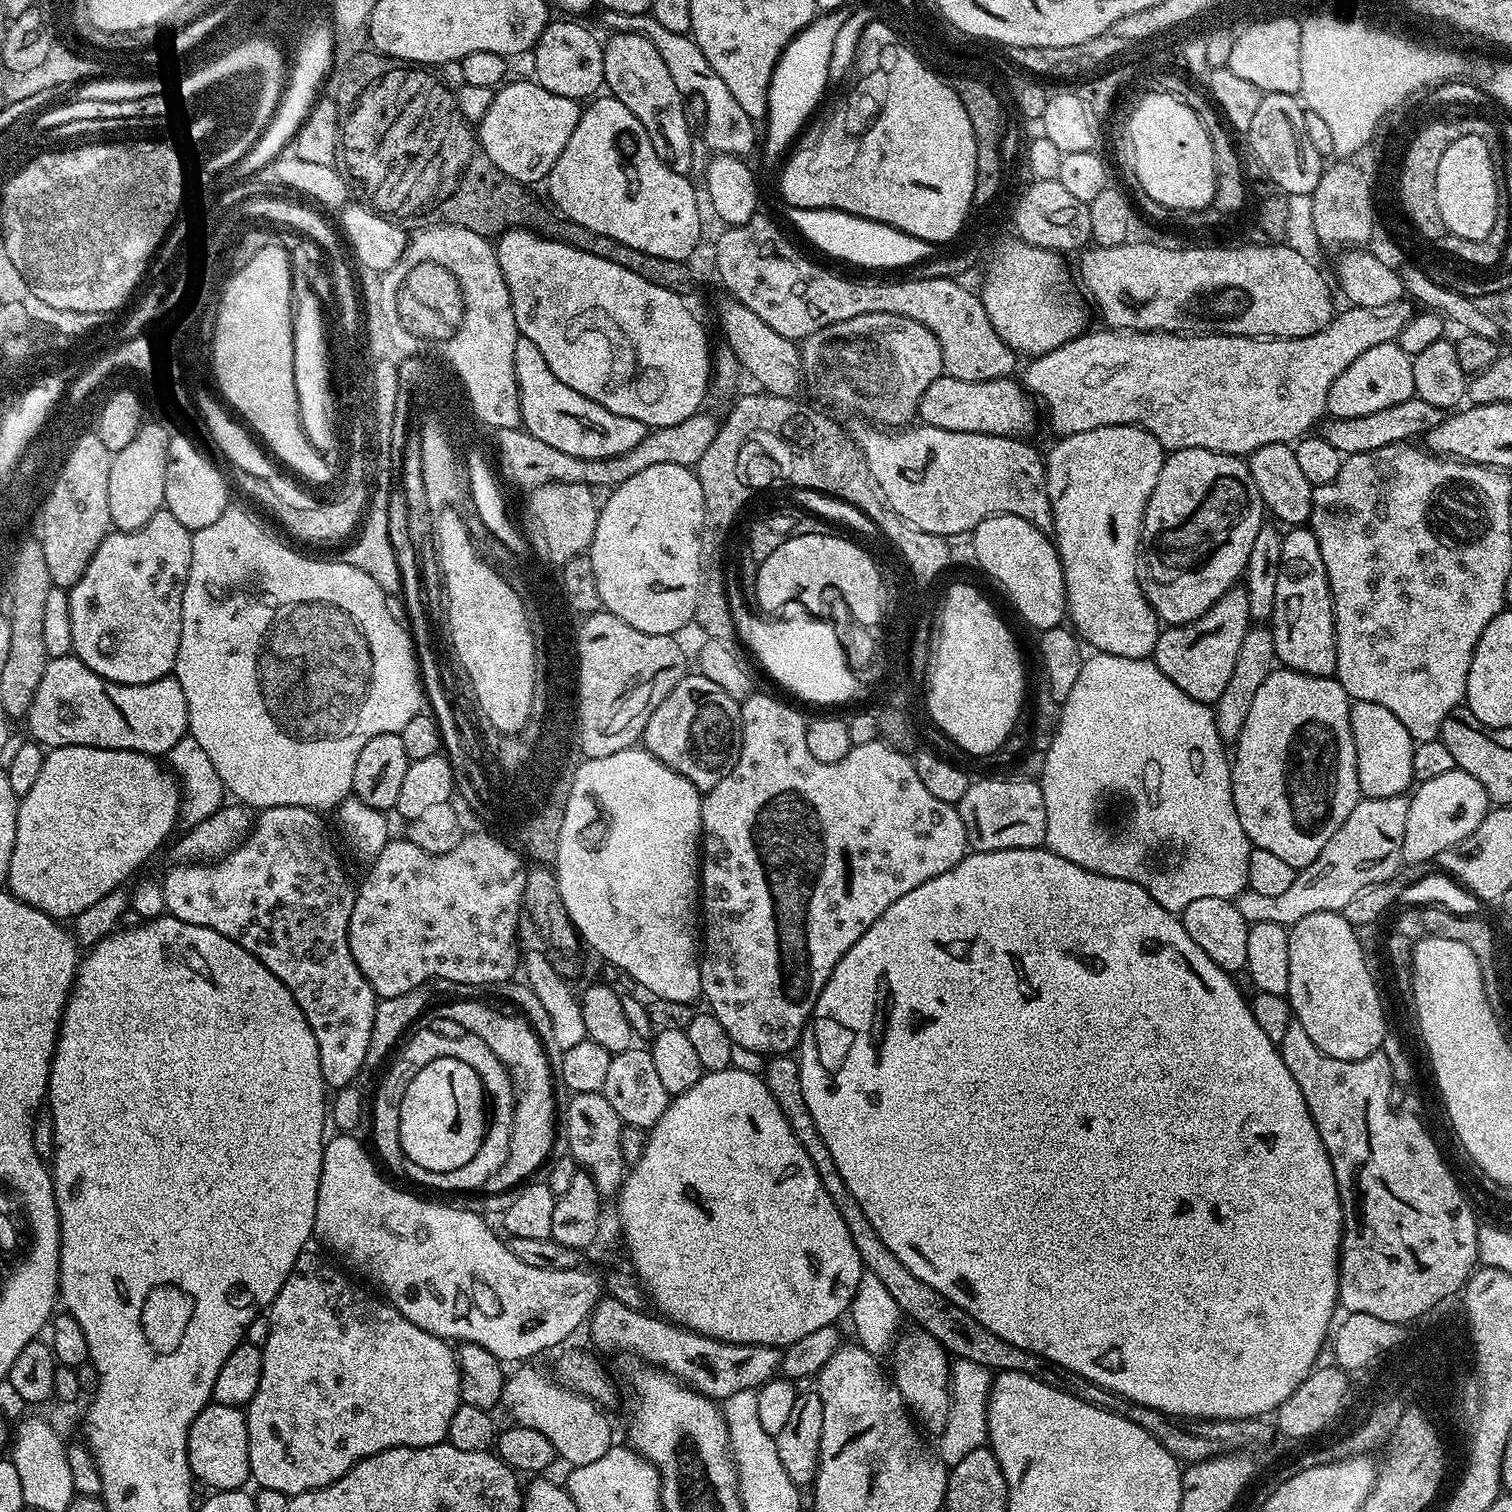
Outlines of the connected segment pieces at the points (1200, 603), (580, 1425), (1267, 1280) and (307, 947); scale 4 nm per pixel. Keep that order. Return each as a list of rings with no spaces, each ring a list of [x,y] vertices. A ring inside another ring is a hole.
[[[1205,448],[1169,451],[1144,511],[1144,527],[1140,529],[1144,547],[1144,596],[1156,611],[1157,620],[1168,626],[1194,622],[1194,618],[1202,618],[1222,594],[1237,587],[1250,558],[1250,549],[1254,547],[1254,538],[1258,538],[1258,530],[1265,527],[1264,516],[1262,494],[1258,494],[1258,486],[1254,486],[1254,478],[1241,457]]]
[[[521,1365],[517,1367],[520,1369],[505,1379],[501,1405],[506,1406],[517,1425],[545,1434],[557,1455],[571,1467],[586,1466],[602,1458],[614,1446],[612,1426],[602,1414],[603,1409],[595,1401],[534,1365]]]
[[[1041,846],[1041,847],[1038,847],[1038,848],[1019,848],[1019,849],[1018,849],[1018,850],[1002,850],[1002,851],[1001,851],[1001,852],[977,852],[977,851],[973,851],[973,852],[972,852],[972,853],[971,853],[971,854],[969,854],[969,855],[967,855],[967,856],[965,856],[965,858],[964,858],[964,860],[963,860],[963,861],[962,861],[962,862],[958,862],[958,866],[954,866],[954,867],[953,867],[953,868],[951,868],[951,869],[950,869],[950,870],[946,870],[946,874],[938,874],[938,878],[930,878],[930,882],[922,882],[922,886],[918,886],[918,890],[910,890],[910,894],[905,894],[905,896],[903,896],[903,898],[898,898],[898,902],[894,902],[894,906],[890,906],[890,910],[886,910],[886,914],[882,914],[882,918],[878,918],[878,922],[874,922],[874,926],[870,926],[870,930],[866,930],[866,934],[862,934],[862,938],[858,938],[858,942],[854,942],[854,946],[850,946],[850,950],[846,950],[846,954],[845,954],[845,955],[844,955],[844,956],[843,956],[843,958],[842,958],[842,959],[841,959],[841,960],[840,960],[840,961],[839,961],[839,962],[838,962],[838,966],[834,966],[834,974],[830,974],[830,978],[829,978],[829,979],[828,979],[828,981],[827,981],[827,982],[826,982],[826,986],[822,986],[822,990],[821,990],[821,991],[820,991],[820,993],[819,993],[819,994],[818,994],[818,1002],[817,1002],[817,1003],[816,1003],[816,1005],[815,1005],[815,1006],[814,1006],[814,1010],[813,1010],[813,1011],[812,1011],[812,1017],[810,1017],[810,1018],[809,1018],[809,1020],[808,1020],[808,1023],[807,1023],[807,1024],[805,1024],[805,1025],[804,1025],[804,1035],[803,1035],[803,1036],[801,1036],[801,1038],[800,1038],[800,1042],[799,1042],[799,1045],[798,1045],[798,1061],[799,1061],[799,1066],[800,1066],[800,1082],[801,1082],[801,1094],[802,1094],[802,1095],[803,1095],[803,1097],[804,1097],[804,1098],[806,1098],[806,1106],[810,1106],[810,1115],[812,1115],[812,1117],[813,1117],[813,1118],[814,1118],[814,1126],[818,1126],[818,1134],[822,1134],[822,1138],[823,1138],[823,1140],[824,1140],[824,1141],[826,1141],[826,1146],[827,1146],[827,1148],[828,1148],[828,1149],[830,1149],[830,1155],[831,1155],[831,1156],[833,1156],[833,1157],[834,1157],[834,1162],[835,1162],[835,1163],[836,1163],[836,1165],[837,1165],[837,1166],[838,1166],[838,1174],[842,1174],[842,1182],[846,1182],[846,1186],[850,1186],[850,1194],[854,1194],[854,1198],[858,1198],[858,1206],[862,1206],[862,1210],[866,1210],[866,1218],[870,1218],[870,1226],[874,1226],[874,1230],[878,1230],[878,1238],[882,1238],[882,1242],[886,1242],[886,1246],[890,1246],[890,1251],[891,1251],[891,1252],[892,1252],[892,1253],[894,1253],[894,1258],[898,1258],[898,1262],[902,1262],[902,1266],[906,1266],[906,1270],[910,1270],[910,1274],[914,1274],[914,1278],[922,1278],[922,1282],[926,1282],[926,1286],[934,1286],[934,1290],[938,1290],[938,1294],[942,1294],[942,1295],[943,1295],[943,1296],[945,1296],[945,1297],[946,1297],[946,1298],[950,1298],[950,1302],[954,1302],[954,1306],[962,1306],[962,1310],[966,1310],[966,1314],[974,1314],[974,1318],[978,1318],[978,1322],[982,1322],[982,1326],[986,1326],[986,1330],[994,1330],[994,1334],[998,1334],[998,1338],[1006,1338],[1006,1342],[1014,1342],[1014,1346],[1022,1346],[1022,1350],[1026,1350],[1026,1351],[1027,1351],[1027,1352],[1032,1352],[1032,1353],[1033,1353],[1033,1354],[1035,1354],[1035,1356],[1041,1356],[1041,1357],[1042,1357],[1042,1358],[1046,1358],[1046,1359],[1047,1359],[1047,1360],[1049,1360],[1049,1361],[1050,1361],[1050,1362],[1054,1362],[1054,1363],[1055,1363],[1055,1364],[1057,1364],[1057,1365],[1058,1365],[1058,1366],[1064,1366],[1064,1367],[1065,1367],[1065,1368],[1066,1368],[1066,1370],[1068,1370],[1068,1371],[1073,1371],[1073,1372],[1074,1372],[1074,1373],[1075,1373],[1075,1374],[1078,1374],[1078,1375],[1081,1375],[1081,1376],[1082,1376],[1082,1378],[1086,1378],[1086,1379],[1088,1379],[1088,1380],[1089,1380],[1089,1381],[1090,1381],[1090,1382],[1092,1382],[1092,1383],[1096,1383],[1096,1384],[1097,1384],[1097,1385],[1098,1385],[1098,1386],[1100,1386],[1100,1387],[1104,1387],[1104,1388],[1105,1388],[1105,1389],[1106,1389],[1106,1391],[1110,1391],[1110,1392],[1116,1392],[1116,1393],[1117,1393],[1117,1394],[1118,1394],[1118,1395],[1120,1395],[1120,1396],[1124,1396],[1124,1397],[1125,1397],[1125,1398],[1126,1398],[1126,1399],[1128,1399],[1128,1400],[1131,1400],[1131,1401],[1132,1401],[1132,1402],[1134,1402],[1134,1403],[1140,1403],[1140,1404],[1141,1404],[1141,1405],[1142,1405],[1142,1406],[1146,1406],[1146,1407],[1152,1407],[1152,1408],[1153,1408],[1153,1409],[1154,1409],[1154,1410],[1158,1410],[1158,1411],[1162,1411],[1162,1412],[1164,1412],[1164,1414],[1165,1414],[1165,1415],[1167,1415],[1167,1416],[1171,1416],[1171,1417],[1179,1417],[1179,1418],[1183,1418],[1183,1419],[1186,1419],[1186,1420],[1250,1420],[1250,1419],[1253,1419],[1253,1418],[1264,1418],[1264,1417],[1267,1417],[1267,1416],[1268,1416],[1268,1415],[1269,1415],[1269,1414],[1272,1414],[1272,1413],[1275,1413],[1275,1411],[1276,1411],[1276,1409],[1277,1409],[1277,1408],[1280,1408],[1280,1407],[1281,1407],[1281,1406],[1282,1406],[1282,1402],[1286,1402],[1286,1398],[1290,1398],[1290,1394],[1294,1394],[1294,1390],[1298,1390],[1298,1386],[1302,1386],[1302,1382],[1303,1382],[1303,1381],[1304,1381],[1304,1380],[1305,1380],[1305,1379],[1306,1379],[1306,1378],[1307,1378],[1307,1377],[1308,1377],[1308,1373],[1309,1373],[1309,1372],[1311,1372],[1311,1371],[1313,1371],[1313,1369],[1315,1369],[1315,1368],[1316,1368],[1316,1367],[1317,1367],[1317,1364],[1318,1364],[1318,1361],[1316,1361],[1316,1359],[1318,1359],[1318,1358],[1319,1358],[1319,1356],[1320,1356],[1320,1347],[1322,1347],[1322,1346],[1323,1346],[1323,1344],[1324,1344],[1324,1347],[1325,1347],[1325,1344],[1326,1344],[1326,1341],[1327,1341],[1327,1340],[1328,1340],[1328,1339],[1329,1339],[1329,1336],[1330,1336],[1330,1329],[1331,1329],[1331,1328],[1332,1328],[1332,1327],[1333,1327],[1333,1324],[1334,1324],[1334,1319],[1333,1319],[1333,1320],[1332,1320],[1332,1315],[1334,1315],[1334,1314],[1335,1314],[1335,1312],[1338,1312],[1338,1297],[1339,1297],[1339,1294],[1340,1294],[1340,1236],[1341,1236],[1341,1235],[1342,1235],[1342,1233],[1344,1233],[1344,1215],[1343,1215],[1343,1214],[1342,1214],[1342,1206],[1341,1206],[1341,1205],[1340,1205],[1340,1195],[1339,1195],[1339,1194],[1338,1194],[1338,1186],[1337,1186],[1337,1185],[1336,1185],[1336,1179],[1335,1179],[1335,1178],[1334,1178],[1334,1166],[1333,1166],[1333,1165],[1332,1165],[1332,1163],[1331,1163],[1331,1162],[1330,1162],[1330,1158],[1329,1158],[1329,1157],[1328,1157],[1328,1155],[1327,1155],[1327,1154],[1326,1154],[1326,1146],[1322,1146],[1322,1138],[1321,1138],[1321,1137],[1320,1137],[1320,1135],[1319,1135],[1319,1134],[1318,1134],[1318,1130],[1317,1130],[1317,1129],[1316,1129],[1316,1127],[1315,1127],[1315,1126],[1314,1126],[1314,1118],[1313,1118],[1313,1117],[1312,1117],[1312,1115],[1311,1115],[1311,1114],[1310,1114],[1310,1110],[1309,1110],[1309,1109],[1308,1109],[1308,1107],[1307,1107],[1307,1106],[1306,1106],[1306,1098],[1302,1098],[1302,1090],[1298,1090],[1298,1082],[1294,1082],[1294,1074],[1290,1074],[1290,1070],[1286,1070],[1286,1062],[1282,1062],[1282,1054],[1281,1054],[1281,1053],[1280,1053],[1280,1049],[1279,1049],[1279,1047],[1278,1047],[1278,1046],[1277,1046],[1277,1044],[1275,1044],[1275,1043],[1274,1043],[1274,1042],[1270,1042],[1270,1038],[1266,1038],[1266,1033],[1265,1033],[1265,1032],[1264,1032],[1264,1031],[1262,1031],[1262,1030],[1261,1030],[1261,1029],[1260,1029],[1260,1028],[1259,1028],[1259,1026],[1258,1026],[1258,1022],[1254,1022],[1254,1014],[1253,1014],[1253,1013],[1252,1013],[1252,1006],[1251,1006],[1251,1003],[1249,1003],[1249,1001],[1248,1001],[1248,1000],[1247,1000],[1247,999],[1246,999],[1246,996],[1245,996],[1245,1000],[1244,1000],[1244,996],[1245,996],[1245,993],[1244,993],[1244,992],[1243,992],[1243,991],[1242,991],[1242,989],[1240,989],[1240,987],[1239,987],[1239,986],[1238,986],[1238,985],[1236,985],[1236,981],[1235,981],[1235,979],[1233,979],[1233,977],[1232,977],[1232,976],[1231,976],[1231,975],[1229,975],[1229,973],[1227,973],[1227,972],[1224,972],[1224,971],[1222,971],[1222,969],[1220,969],[1220,968],[1219,968],[1219,966],[1218,966],[1218,965],[1216,965],[1216,964],[1215,964],[1215,962],[1213,962],[1213,960],[1212,960],[1212,959],[1211,959],[1211,958],[1210,958],[1210,957],[1209,957],[1209,956],[1208,956],[1208,955],[1207,955],[1207,954],[1206,954],[1206,950],[1202,950],[1202,946],[1198,946],[1198,942],[1194,942],[1194,938],[1190,938],[1190,934],[1186,934],[1186,930],[1185,930],[1185,929],[1184,929],[1184,922],[1183,922],[1183,919],[1181,919],[1181,917],[1180,917],[1180,916],[1179,916],[1179,915],[1177,915],[1177,913],[1175,913],[1175,912],[1171,912],[1171,911],[1170,911],[1170,910],[1166,910],[1166,909],[1165,909],[1165,908],[1163,908],[1163,907],[1162,907],[1162,906],[1158,906],[1158,902],[1154,902],[1154,898],[1150,898],[1150,894],[1146,894],[1146,890],[1142,890],[1142,886],[1138,886],[1138,885],[1137,885],[1137,884],[1135,884],[1135,883],[1134,883],[1134,882],[1126,882],[1126,881],[1125,881],[1125,880],[1123,880],[1123,879],[1122,879],[1122,878],[1110,878],[1110,877],[1109,877],[1109,876],[1103,876],[1103,875],[1102,875],[1102,874],[1098,874],[1098,873],[1097,873],[1097,872],[1091,872],[1091,871],[1090,871],[1090,870],[1086,870],[1086,869],[1085,869],[1085,868],[1083,868],[1083,867],[1082,867],[1082,866],[1078,866],[1078,865],[1077,865],[1077,864],[1075,864],[1075,863],[1074,863],[1074,862],[1066,862],[1066,858],[1062,858],[1062,857],[1061,857],[1061,856],[1059,856],[1059,855],[1058,855],[1058,854],[1054,854],[1054,853],[1053,853],[1053,852],[1050,852],[1050,851],[1048,851],[1048,849],[1047,849],[1047,847],[1044,847],[1044,846]]]
[[[274,806],[263,809],[257,816],[248,835],[227,855],[215,862],[177,863],[170,867],[162,879],[166,912],[182,922],[218,930],[218,934],[254,954],[294,994],[294,1002],[298,1002],[314,1034],[314,1042],[318,1042],[325,1085],[332,1090],[347,1088],[363,1068],[378,1003],[376,991],[366,982],[350,954],[348,927],[356,888],[348,881],[348,872],[317,809]]]

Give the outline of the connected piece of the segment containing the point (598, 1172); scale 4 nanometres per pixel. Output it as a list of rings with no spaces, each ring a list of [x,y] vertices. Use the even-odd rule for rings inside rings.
[[[577,1092],[571,1099],[568,1109],[562,1112],[562,1128],[564,1124],[564,1136],[568,1139],[567,1151],[576,1159],[577,1165],[594,1178],[594,1186],[598,1186],[601,1197],[615,1197],[626,1175],[620,1145],[622,1125],[618,1114],[614,1114],[614,1106],[606,1102],[603,1092]]]

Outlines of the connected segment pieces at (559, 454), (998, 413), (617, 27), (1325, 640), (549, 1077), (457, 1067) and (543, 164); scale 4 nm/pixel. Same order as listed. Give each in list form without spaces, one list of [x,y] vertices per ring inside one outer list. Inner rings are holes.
[[[707,410],[694,413],[686,422],[678,422],[678,426],[653,428],[634,446],[634,450],[626,450],[610,458],[574,458],[562,450],[554,450],[554,446],[542,442],[542,438],[534,438],[534,434],[525,432],[523,427],[495,429],[496,456],[498,472],[505,481],[509,480],[516,488],[531,490],[547,484],[586,484],[593,490],[611,490],[622,482],[634,478],[634,474],[642,474],[650,466],[677,464],[683,468],[692,468],[706,454],[706,446],[714,442],[718,420]]]
[[[945,374],[926,386],[918,416],[923,423],[942,430],[1028,438],[1036,428],[1036,408],[1037,401],[1019,379],[962,382]]]
[[[605,11],[603,17],[609,33],[637,32],[645,36],[665,60],[666,68],[678,90],[689,97],[690,95],[697,96],[701,100],[699,103],[702,105],[702,129],[704,128],[702,139],[709,150],[721,156],[741,158],[751,157],[750,154],[755,148],[757,151],[757,125],[750,118],[750,114],[746,114],[746,110],[738,106],[738,101],[730,95],[730,89],[722,83],[722,78],[718,78],[718,74],[710,67],[710,62],[706,62],[706,54],[698,50],[696,41],[692,39],[691,35],[666,30],[648,12],[622,14]]]
[[[1292,526],[1282,535],[1282,562],[1270,621],[1276,659],[1295,672],[1311,676],[1336,674],[1336,623],[1332,613],[1332,595],[1322,566],[1322,552],[1311,527]]]
[[[460,1000],[444,1002],[439,1010],[452,1020],[460,1020],[464,1028],[472,1028],[472,1032],[480,1032],[504,1060],[508,1060],[508,1068],[512,1068],[512,1076],[516,1076],[516,1096],[520,1096],[520,1112],[516,1112],[516,1136],[512,1136],[512,1156],[508,1156],[508,1164],[502,1166],[486,1185],[489,1193],[503,1192],[523,1185],[531,1172],[540,1168],[544,1159],[549,1159],[548,1151],[552,1148],[552,1127],[558,1124],[558,1108],[552,1101],[552,1080],[554,1084],[554,1068],[548,1063],[548,1056],[531,1024],[523,1015],[503,1016],[476,1000]]]
[[[437,1058],[428,1066],[415,1074],[406,1088],[408,1100],[404,1100],[404,1148],[420,1160],[420,1166],[430,1171],[455,1170],[464,1165],[464,1160],[476,1152],[476,1140],[480,1140],[480,1084],[476,1084],[476,1076],[464,1068],[464,1064],[456,1064],[456,1059]]]
[[[528,80],[507,81],[493,93],[490,107],[486,110],[484,119],[477,125],[476,133],[481,146],[486,150],[487,157],[506,174],[509,180],[533,186],[532,184],[547,179],[554,162],[561,156],[566,142],[574,132],[574,127],[580,121],[582,108],[579,101],[551,94],[534,80]]]

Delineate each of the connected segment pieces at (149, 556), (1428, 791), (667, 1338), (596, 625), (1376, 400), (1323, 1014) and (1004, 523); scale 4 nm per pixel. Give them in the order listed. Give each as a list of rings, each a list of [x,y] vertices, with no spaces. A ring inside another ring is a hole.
[[[167,510],[156,512],[154,518],[150,518],[150,522],[146,522],[146,526],[133,532],[109,531],[107,538],[98,546],[94,558],[90,558],[82,578],[78,578],[78,582],[73,588],[67,589],[70,602],[72,652],[77,658],[86,666],[90,666],[90,670],[94,670],[94,674],[119,684],[149,684],[155,680],[161,680],[163,676],[172,676],[178,658],[178,642],[182,638],[182,594],[186,586],[186,578],[190,574],[191,557],[192,532],[186,526],[182,526],[182,522],[178,522],[178,518],[174,518],[174,514],[170,514]]]
[[[1460,768],[1450,770],[1438,778],[1419,781],[1408,802],[1406,838],[1402,846],[1403,863],[1435,861],[1442,850],[1450,850],[1474,834],[1474,830],[1482,826],[1489,811],[1490,801],[1482,782],[1478,782],[1478,778],[1470,778],[1470,774]]]
[[[602,1298],[590,1317],[592,1340],[598,1347],[609,1348],[612,1352],[633,1352],[640,1359],[637,1361],[663,1368],[681,1384],[687,1384],[717,1402],[730,1398],[730,1394],[758,1390],[780,1371],[782,1352],[779,1348],[761,1344],[727,1344],[682,1328],[659,1315],[650,1315],[647,1311],[635,1312],[619,1300]]]
[[[607,610],[581,620],[574,634],[580,637],[584,748],[587,759],[593,760],[618,754],[643,737],[650,714],[682,682],[690,660],[683,656],[674,636],[642,634]]]
[[[1395,342],[1370,346],[1366,354],[1358,354],[1358,358],[1354,358],[1338,378],[1334,378],[1334,386],[1330,386],[1328,391],[1327,415],[1332,418],[1362,418],[1386,410],[1386,406],[1406,402],[1415,394],[1412,357],[1407,356]]]
[[[1319,912],[1318,914],[1306,914],[1306,918],[1302,918],[1302,922],[1291,925],[1288,933],[1288,941],[1290,942],[1290,986],[1288,987],[1288,1004],[1292,1007],[1292,1015],[1295,1023],[1302,1026],[1302,1030],[1306,1030],[1306,1034],[1310,1034],[1310,1042],[1314,1042],[1314,1046],[1318,1046],[1318,1050],[1325,1052],[1330,1058],[1338,1058],[1339,1060],[1357,1060],[1358,1058],[1366,1058],[1371,1052],[1377,1051],[1386,1035],[1384,1028],[1384,1004],[1380,1001],[1380,992],[1376,989],[1376,984],[1372,981],[1372,972],[1368,969],[1370,963],[1366,951],[1360,945],[1359,938],[1356,937],[1356,928],[1348,922],[1343,914],[1338,912]]]
[[[988,516],[972,533],[973,546],[977,551],[977,565],[984,567],[988,576],[993,576],[1004,587],[1010,603],[1016,607],[1016,612],[1029,624],[1036,628],[1037,633],[1051,628],[1061,627],[1065,623],[1068,611],[1068,599],[1064,589],[1064,567],[1060,564],[1060,553],[1056,551],[1055,543],[1044,533],[1038,530],[1028,520],[1017,516]]]

